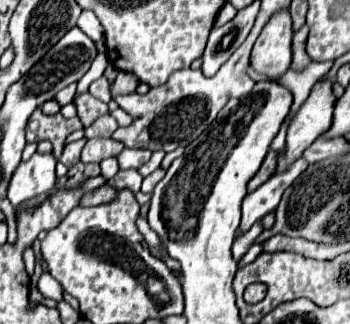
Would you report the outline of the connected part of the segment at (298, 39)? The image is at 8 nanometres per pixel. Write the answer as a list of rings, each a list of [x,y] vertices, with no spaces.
[[[303,25],[295,35],[293,35],[293,59],[291,59],[291,69],[293,71],[301,71],[303,67],[309,65],[309,55],[305,53],[305,41],[307,41],[307,25]]]

